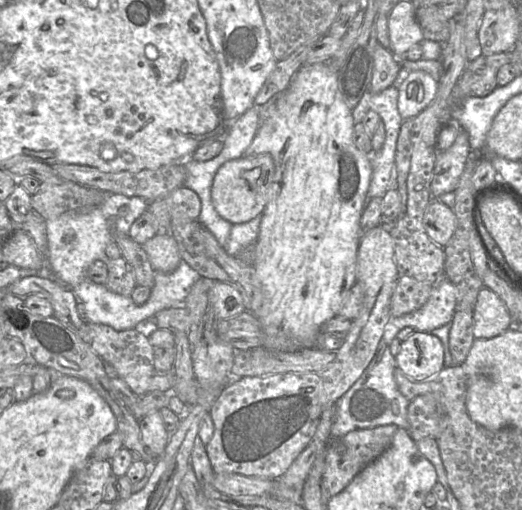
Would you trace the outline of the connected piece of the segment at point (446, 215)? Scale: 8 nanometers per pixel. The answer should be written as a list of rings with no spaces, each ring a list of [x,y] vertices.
[[[432,198],[424,213],[424,227],[430,239],[444,248],[457,227],[454,209]]]

